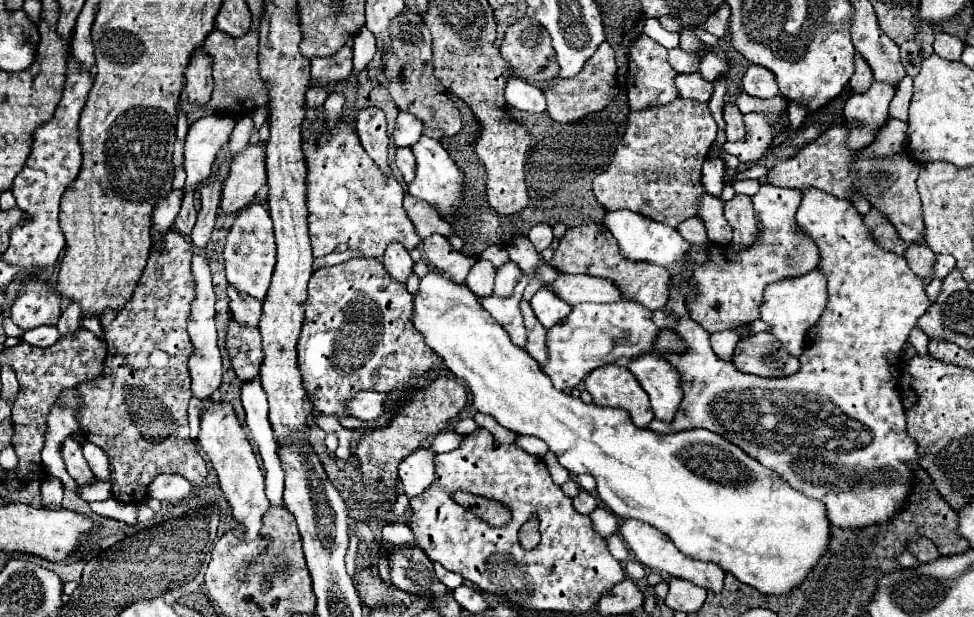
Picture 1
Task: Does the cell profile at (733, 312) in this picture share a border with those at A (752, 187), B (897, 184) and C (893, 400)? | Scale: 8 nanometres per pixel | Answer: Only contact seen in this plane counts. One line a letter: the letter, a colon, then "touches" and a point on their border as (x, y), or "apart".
A: touches (757, 190)
B: touches (782, 186)
C: touches (806, 233)

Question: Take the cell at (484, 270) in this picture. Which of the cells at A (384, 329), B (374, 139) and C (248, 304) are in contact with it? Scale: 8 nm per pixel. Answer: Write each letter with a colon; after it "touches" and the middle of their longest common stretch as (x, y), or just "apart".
A: apart
B: apart
C: apart

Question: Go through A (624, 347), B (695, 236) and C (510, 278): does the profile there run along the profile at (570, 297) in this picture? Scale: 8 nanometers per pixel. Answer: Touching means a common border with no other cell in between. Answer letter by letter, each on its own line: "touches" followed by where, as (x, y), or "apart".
A: touches (597, 302)
B: apart
C: apart

